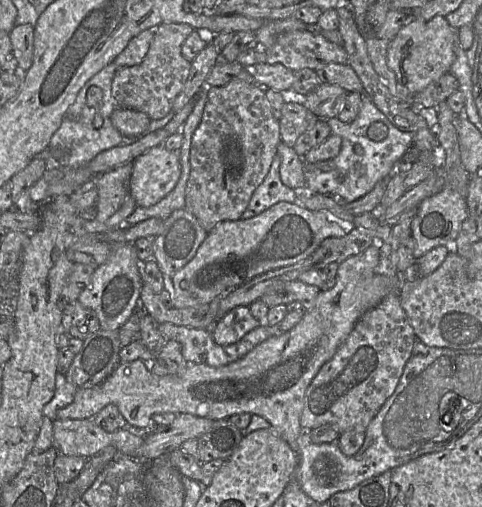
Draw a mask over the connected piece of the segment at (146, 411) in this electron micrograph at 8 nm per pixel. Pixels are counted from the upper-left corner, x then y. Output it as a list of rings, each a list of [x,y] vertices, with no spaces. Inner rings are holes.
[[[375,242],[365,251],[339,263],[335,286],[319,292],[314,306],[310,310],[304,310],[304,316],[298,324],[289,331],[269,337],[235,362],[220,367],[189,363],[183,373],[164,376],[154,374],[149,364],[140,359],[119,362],[114,371],[101,383],[90,388],[77,388],[73,402],[58,410],[57,419],[93,418],[109,404],[116,405],[127,423],[136,428],[150,427],[152,416],[162,412],[188,413],[213,421],[229,419],[235,414],[249,413],[265,418],[271,424],[271,429],[298,453],[297,438],[306,432],[300,424],[304,395],[315,375],[333,357],[366,311],[378,305],[390,292],[399,292],[406,280],[418,277],[415,264],[410,272],[402,274],[397,270],[395,277],[378,274],[375,272],[378,262],[379,244]]]

